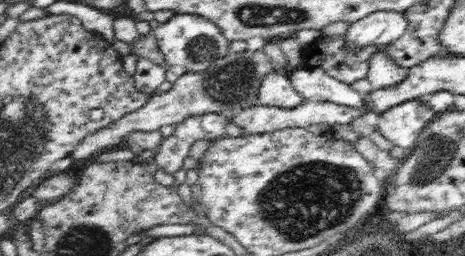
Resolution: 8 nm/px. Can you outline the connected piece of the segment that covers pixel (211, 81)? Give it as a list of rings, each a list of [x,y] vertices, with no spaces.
[[[248,50],[228,53],[224,59],[218,59],[206,71],[198,73],[179,71],[179,78],[168,91],[152,94],[140,109],[127,113],[108,127],[98,129],[96,133],[84,137],[70,157],[86,159],[90,155],[95,156],[105,149],[116,147],[133,131],[151,132],[163,125],[174,125],[192,114],[236,113],[242,108],[249,107],[248,103],[257,98],[262,75],[271,72],[274,65],[275,63],[265,52]]]

